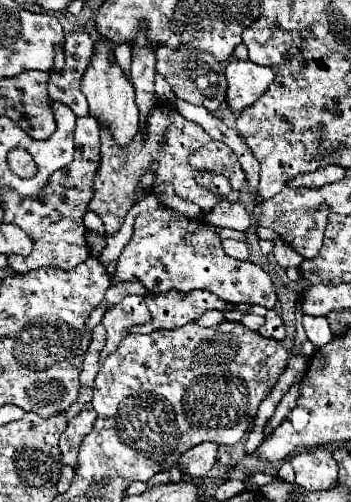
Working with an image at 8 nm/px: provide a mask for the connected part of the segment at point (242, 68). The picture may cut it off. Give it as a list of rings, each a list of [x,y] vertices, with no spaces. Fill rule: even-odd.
[[[232,60],[224,70],[228,76],[228,104],[234,112],[240,112],[248,104],[254,104],[274,82],[276,72],[270,66],[254,64],[252,60]]]

